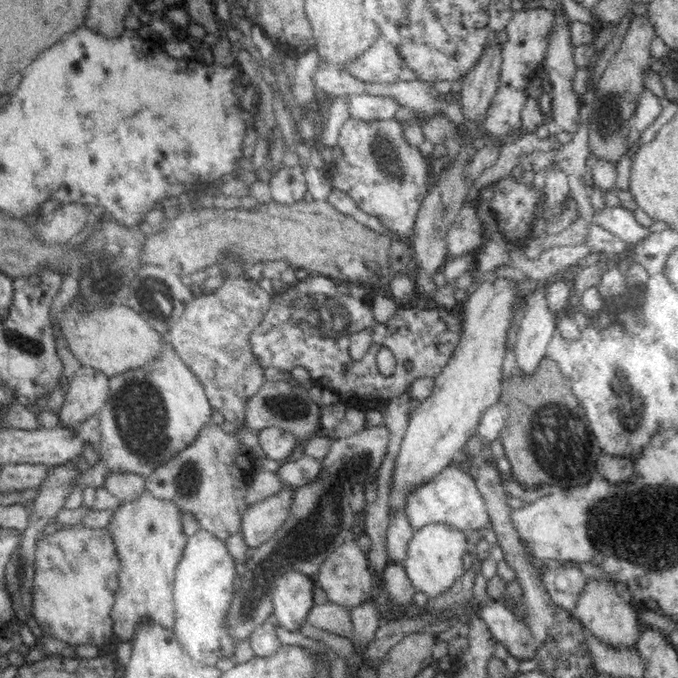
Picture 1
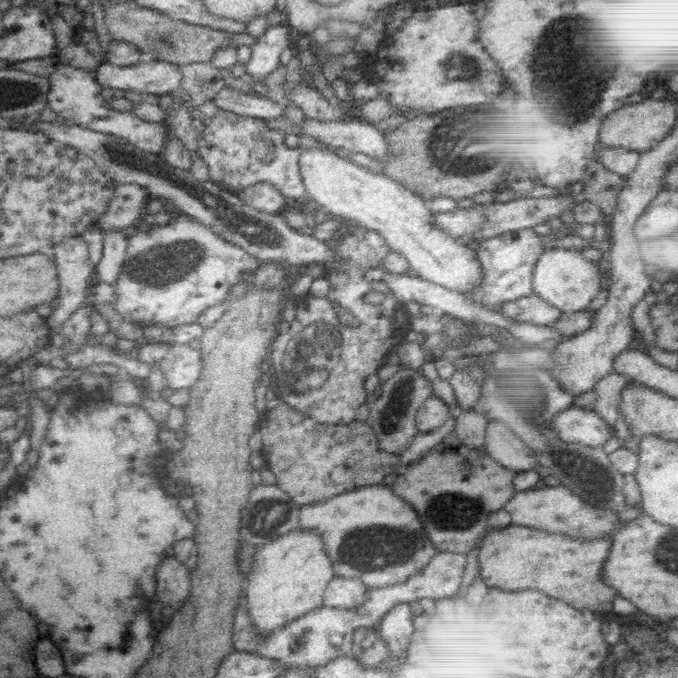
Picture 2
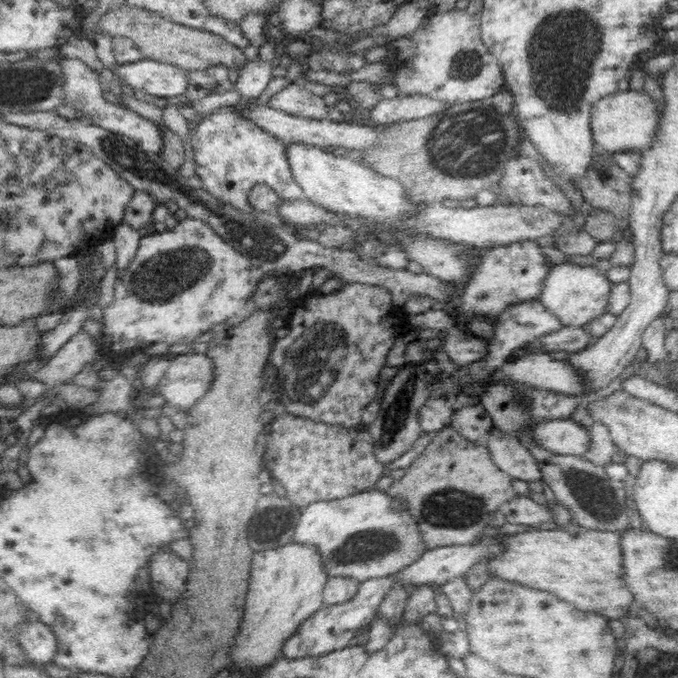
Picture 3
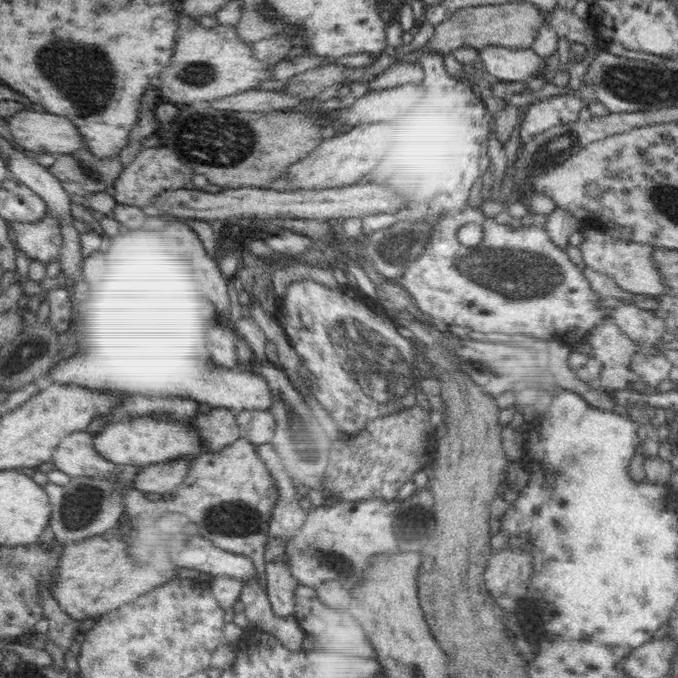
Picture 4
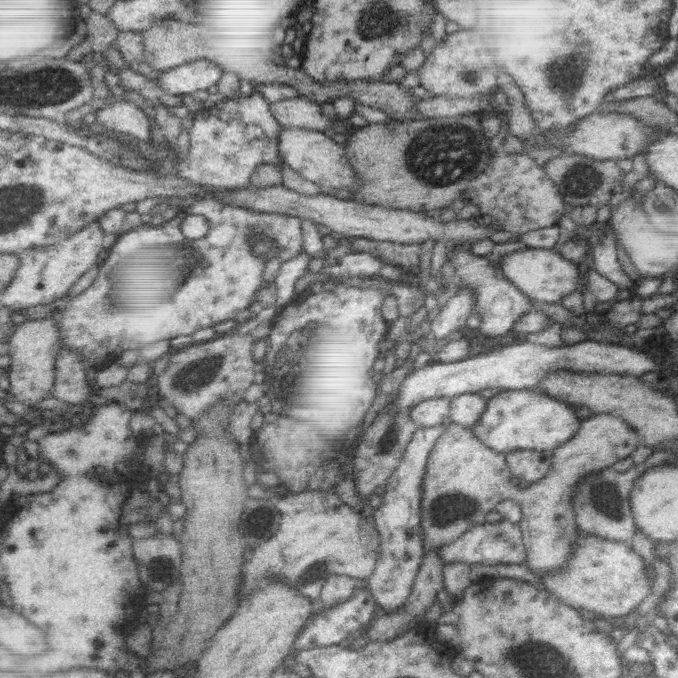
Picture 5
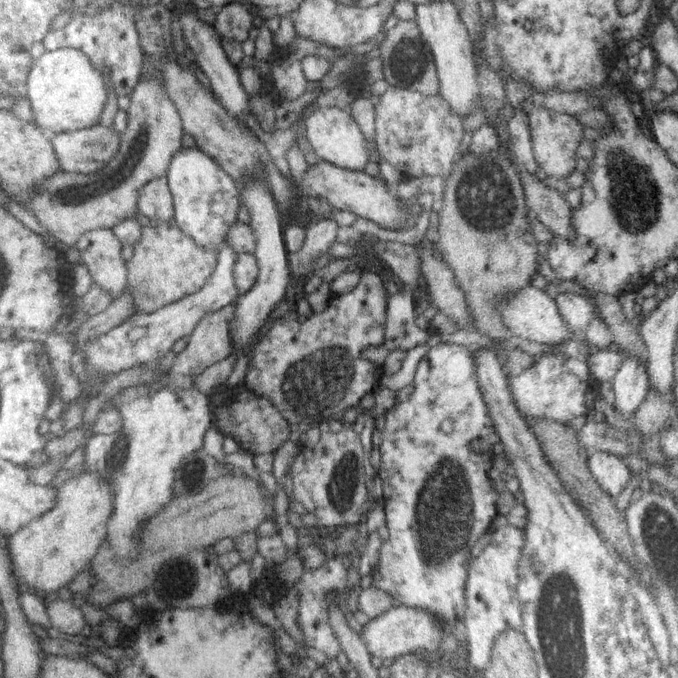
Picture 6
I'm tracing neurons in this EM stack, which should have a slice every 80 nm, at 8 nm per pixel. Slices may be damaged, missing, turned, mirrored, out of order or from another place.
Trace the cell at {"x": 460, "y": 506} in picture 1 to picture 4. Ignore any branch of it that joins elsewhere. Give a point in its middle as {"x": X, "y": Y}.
{"x": 181, "y": 240}

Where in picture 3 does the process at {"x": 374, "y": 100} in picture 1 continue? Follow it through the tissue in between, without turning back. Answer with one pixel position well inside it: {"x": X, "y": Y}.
{"x": 127, "y": 241}

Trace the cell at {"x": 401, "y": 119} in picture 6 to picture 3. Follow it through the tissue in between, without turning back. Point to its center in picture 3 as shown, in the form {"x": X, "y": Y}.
{"x": 524, "y": 182}

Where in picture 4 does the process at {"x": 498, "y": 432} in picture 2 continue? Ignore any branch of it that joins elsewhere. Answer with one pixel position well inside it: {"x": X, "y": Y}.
{"x": 162, "y": 479}

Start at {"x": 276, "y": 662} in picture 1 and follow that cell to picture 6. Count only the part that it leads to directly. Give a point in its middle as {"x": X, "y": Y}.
{"x": 65, "y": 90}

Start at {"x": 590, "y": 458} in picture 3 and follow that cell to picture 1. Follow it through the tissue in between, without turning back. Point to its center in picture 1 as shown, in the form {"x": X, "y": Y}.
{"x": 330, "y": 617}

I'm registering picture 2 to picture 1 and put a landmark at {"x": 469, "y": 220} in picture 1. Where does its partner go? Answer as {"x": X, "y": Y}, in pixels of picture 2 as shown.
{"x": 243, "y": 191}

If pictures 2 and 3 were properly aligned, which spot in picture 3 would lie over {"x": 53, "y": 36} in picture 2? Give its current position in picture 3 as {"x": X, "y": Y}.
{"x": 55, "y": 28}

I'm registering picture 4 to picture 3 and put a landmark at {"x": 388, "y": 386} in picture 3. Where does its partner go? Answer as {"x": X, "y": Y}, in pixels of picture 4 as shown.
{"x": 302, "y": 391}

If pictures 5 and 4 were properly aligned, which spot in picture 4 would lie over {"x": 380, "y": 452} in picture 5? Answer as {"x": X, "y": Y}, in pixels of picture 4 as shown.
{"x": 310, "y": 460}

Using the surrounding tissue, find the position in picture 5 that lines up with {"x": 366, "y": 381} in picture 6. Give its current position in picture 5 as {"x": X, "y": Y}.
{"x": 292, "y": 318}

